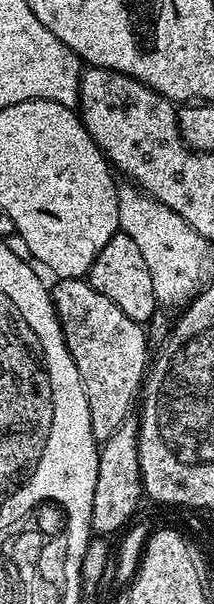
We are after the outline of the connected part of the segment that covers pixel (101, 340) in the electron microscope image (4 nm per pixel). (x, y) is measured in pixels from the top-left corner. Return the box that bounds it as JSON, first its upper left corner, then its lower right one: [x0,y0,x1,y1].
[50,278,149,444]

